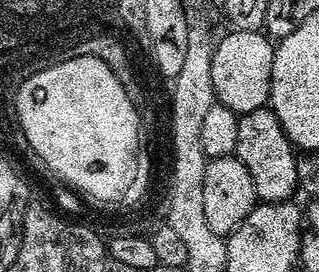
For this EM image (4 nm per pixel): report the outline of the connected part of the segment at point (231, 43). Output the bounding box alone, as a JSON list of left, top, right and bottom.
[211,30,274,115]

